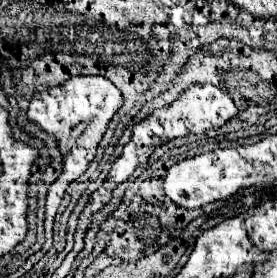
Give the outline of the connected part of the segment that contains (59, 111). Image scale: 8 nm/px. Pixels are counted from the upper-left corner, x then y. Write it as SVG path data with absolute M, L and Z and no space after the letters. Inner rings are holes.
M76 75L62 85L46 87L30 95L30 105L26 111L28 119L58 141L58 149L62 153L62 173L58 179L60 183L66 185L78 179L88 169L88 163L94 159L106 125L120 105L120 91L100 75Z

